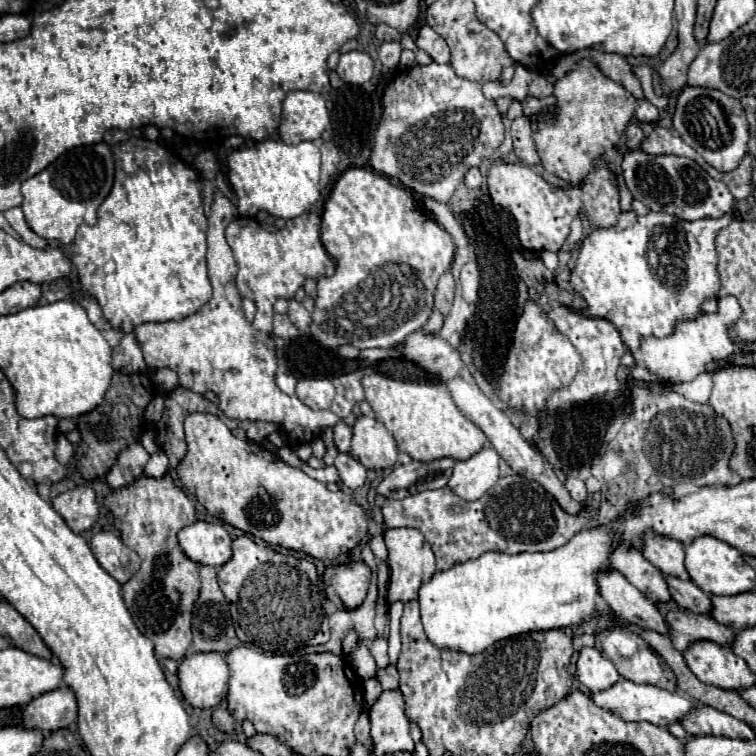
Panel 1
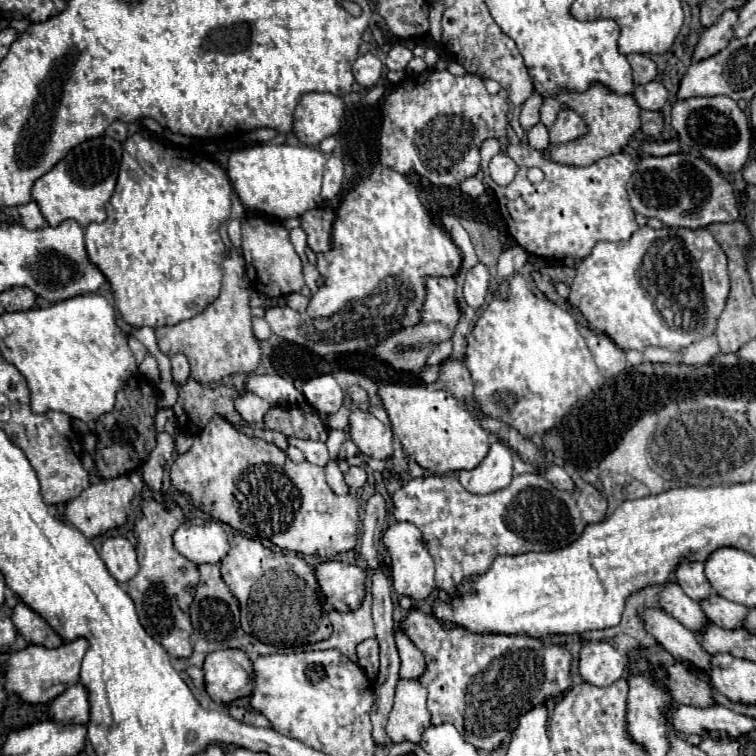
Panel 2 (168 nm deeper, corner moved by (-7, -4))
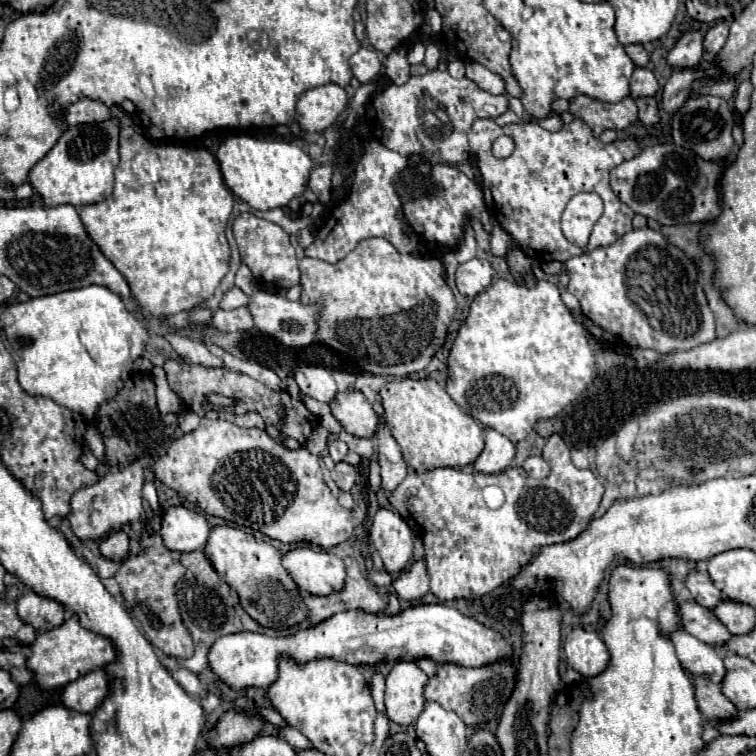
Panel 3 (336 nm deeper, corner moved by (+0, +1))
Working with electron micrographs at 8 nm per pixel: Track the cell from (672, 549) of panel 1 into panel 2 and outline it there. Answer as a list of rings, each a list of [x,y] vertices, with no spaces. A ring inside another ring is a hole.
[[[683,560],[683,564],[679,564],[679,568],[675,572],[675,580],[683,588],[683,592],[697,602],[711,596],[711,584],[709,584],[709,580],[703,572],[701,562],[691,562],[689,564],[687,560]]]

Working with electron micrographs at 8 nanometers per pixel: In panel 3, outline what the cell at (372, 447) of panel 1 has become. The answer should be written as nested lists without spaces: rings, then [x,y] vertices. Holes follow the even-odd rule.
[[[344,391],[330,403],[332,415],[340,421],[344,431],[354,437],[374,437],[378,431],[378,415],[366,401],[366,397],[356,391]]]

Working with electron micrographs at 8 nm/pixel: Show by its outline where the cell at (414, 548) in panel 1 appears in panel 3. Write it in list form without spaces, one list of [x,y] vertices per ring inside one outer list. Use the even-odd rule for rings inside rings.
[[[378,509],[370,529],[370,541],[390,575],[402,573],[414,557],[414,539],[408,523],[392,509]]]

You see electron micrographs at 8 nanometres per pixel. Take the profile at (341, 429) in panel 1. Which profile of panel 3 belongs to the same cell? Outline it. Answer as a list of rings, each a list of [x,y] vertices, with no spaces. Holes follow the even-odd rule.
[[[336,439],[336,441],[332,441],[332,443],[328,445],[328,451],[330,451],[330,457],[338,463],[338,461],[342,461],[342,459],[344,459],[344,455],[348,453],[348,445],[346,445],[344,441]]]

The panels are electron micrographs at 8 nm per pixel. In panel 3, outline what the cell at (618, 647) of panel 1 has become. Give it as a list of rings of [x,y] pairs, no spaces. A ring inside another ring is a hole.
[[[690,675],[690,679],[694,683],[696,705],[704,719],[722,721],[722,719],[730,719],[736,715],[736,707],[722,695],[720,685],[716,685],[710,679],[704,679],[700,675]]]

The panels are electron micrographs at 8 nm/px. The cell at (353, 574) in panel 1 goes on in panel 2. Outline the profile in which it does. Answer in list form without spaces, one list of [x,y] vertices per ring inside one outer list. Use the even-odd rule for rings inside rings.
[[[327,560],[315,566],[315,578],[325,600],[341,600],[357,608],[365,596],[365,572],[355,564]]]

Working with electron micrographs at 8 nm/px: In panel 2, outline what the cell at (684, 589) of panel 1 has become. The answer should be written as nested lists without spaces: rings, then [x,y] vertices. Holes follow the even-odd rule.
[[[711,594],[707,600],[701,602],[701,606],[713,624],[719,624],[721,628],[731,628],[731,630],[743,628],[743,622],[749,612],[749,608],[735,604],[731,600],[725,600],[719,594]]]

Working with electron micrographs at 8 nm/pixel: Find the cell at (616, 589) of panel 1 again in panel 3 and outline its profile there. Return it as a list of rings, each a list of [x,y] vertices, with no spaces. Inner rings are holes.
[[[676,629],[670,633],[670,641],[676,647],[676,655],[686,671],[694,675],[704,675],[714,683],[720,683],[724,677],[722,657],[714,651],[712,645],[692,637],[686,629]]]

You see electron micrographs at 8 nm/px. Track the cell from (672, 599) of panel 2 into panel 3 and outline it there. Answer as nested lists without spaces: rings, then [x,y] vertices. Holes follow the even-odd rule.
[[[694,601],[680,603],[680,625],[696,639],[712,645],[722,645],[732,633],[714,617],[714,613]]]

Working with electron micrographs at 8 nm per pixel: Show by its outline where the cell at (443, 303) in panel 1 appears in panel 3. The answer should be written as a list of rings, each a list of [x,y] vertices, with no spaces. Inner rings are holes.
[[[380,237],[360,241],[358,247],[336,265],[304,257],[300,261],[300,273],[300,285],[304,287],[300,299],[304,303],[320,301],[324,305],[320,313],[320,339],[346,357],[352,355],[352,359],[372,375],[404,377],[422,371],[444,345],[448,327],[454,321],[456,301],[444,279],[444,263],[438,257],[400,255]]]

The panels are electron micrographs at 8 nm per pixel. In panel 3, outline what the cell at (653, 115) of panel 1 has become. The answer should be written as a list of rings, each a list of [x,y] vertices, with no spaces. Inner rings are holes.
[[[646,67],[642,69],[634,69],[632,79],[630,79],[630,95],[634,99],[638,97],[652,97],[658,91],[658,81],[654,77],[652,71],[648,71]]]

